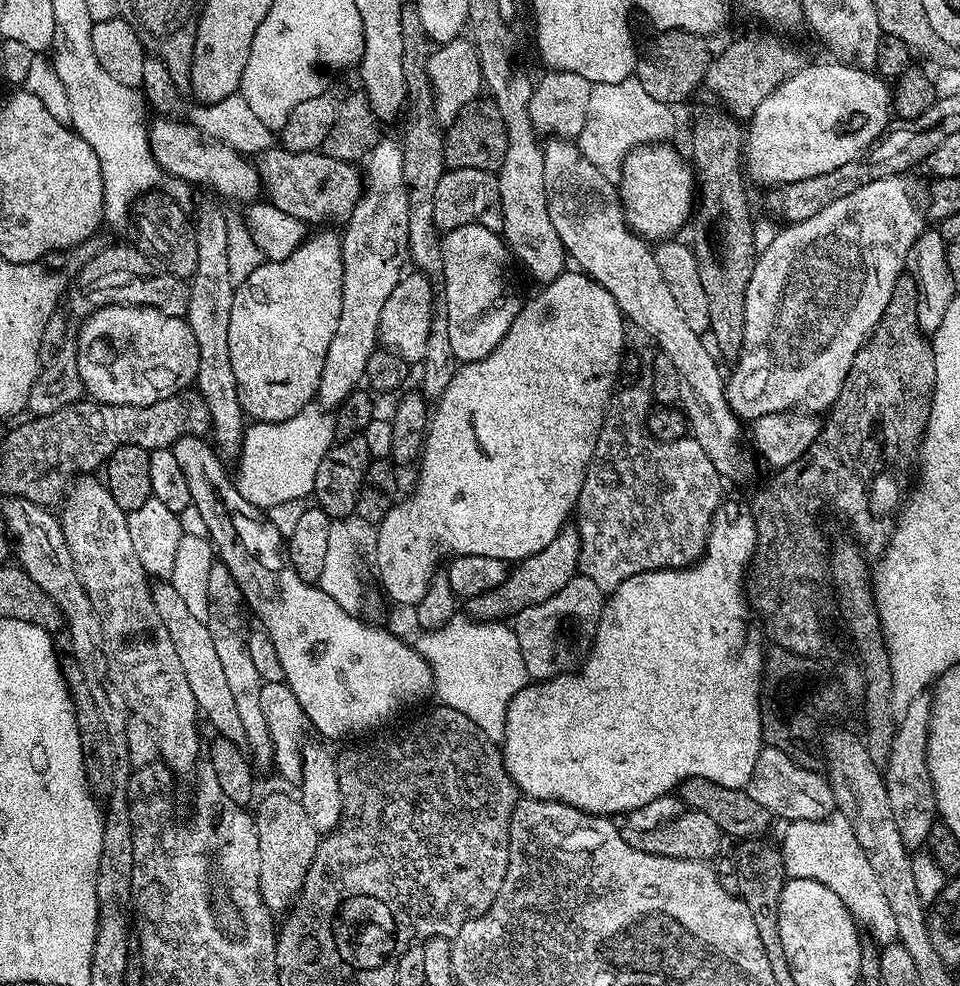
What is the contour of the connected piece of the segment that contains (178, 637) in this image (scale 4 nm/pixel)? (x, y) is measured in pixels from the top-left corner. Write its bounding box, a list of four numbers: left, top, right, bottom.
[151,582,246,745]

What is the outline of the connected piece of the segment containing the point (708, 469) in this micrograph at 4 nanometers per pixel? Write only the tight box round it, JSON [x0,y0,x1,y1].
[574,382,726,594]

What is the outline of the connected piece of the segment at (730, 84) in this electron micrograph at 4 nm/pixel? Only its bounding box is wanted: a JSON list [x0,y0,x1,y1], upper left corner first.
[705,33,800,120]

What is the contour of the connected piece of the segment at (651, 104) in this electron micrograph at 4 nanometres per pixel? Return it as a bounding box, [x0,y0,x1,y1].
[578,78,676,185]

